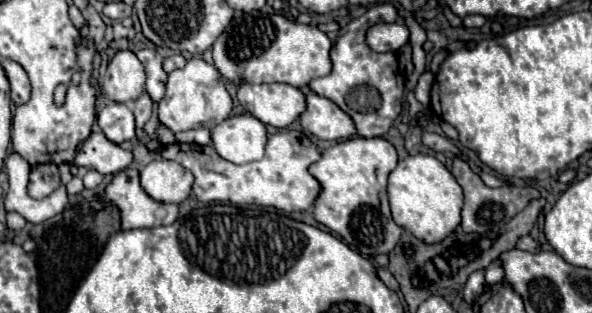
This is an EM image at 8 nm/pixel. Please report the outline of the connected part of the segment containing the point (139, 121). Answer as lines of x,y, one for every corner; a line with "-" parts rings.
144,92
138,100
134,100
134,102
130,104
130,108
132,108
132,114
134,114
134,118
136,118
136,126
142,128
142,126
148,122
150,114
152,114
152,100
150,100
150,96

